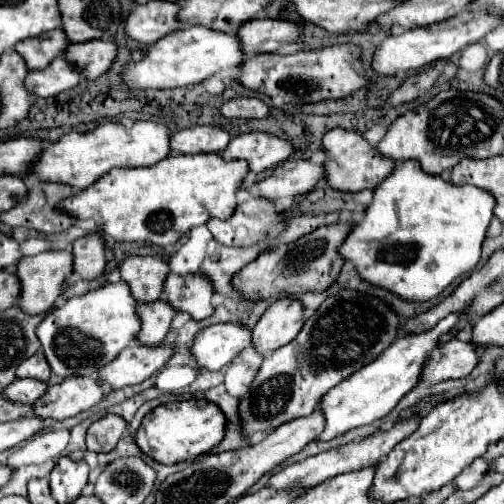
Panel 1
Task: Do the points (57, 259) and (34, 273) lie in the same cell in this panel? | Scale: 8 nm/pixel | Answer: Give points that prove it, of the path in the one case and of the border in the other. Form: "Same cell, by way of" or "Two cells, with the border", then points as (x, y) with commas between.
Same cell, by way of (37, 275)

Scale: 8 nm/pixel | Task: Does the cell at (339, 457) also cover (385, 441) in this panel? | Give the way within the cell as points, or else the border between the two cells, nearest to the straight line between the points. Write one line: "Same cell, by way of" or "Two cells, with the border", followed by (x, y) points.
Same cell, by way of (366, 448)

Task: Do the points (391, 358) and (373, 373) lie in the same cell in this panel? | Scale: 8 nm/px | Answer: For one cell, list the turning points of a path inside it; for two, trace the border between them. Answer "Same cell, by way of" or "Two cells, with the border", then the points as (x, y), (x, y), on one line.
Same cell, by way of (383, 368)

